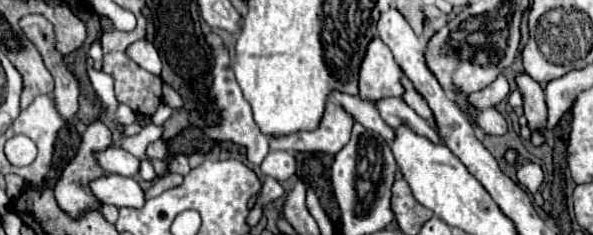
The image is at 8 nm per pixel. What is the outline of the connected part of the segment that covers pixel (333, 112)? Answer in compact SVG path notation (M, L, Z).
M329 102L317 130L297 132L285 138L271 138L269 146L275 150L289 150L289 152L337 154L351 138L353 124L355 124L355 118L349 112L345 112L339 104Z

